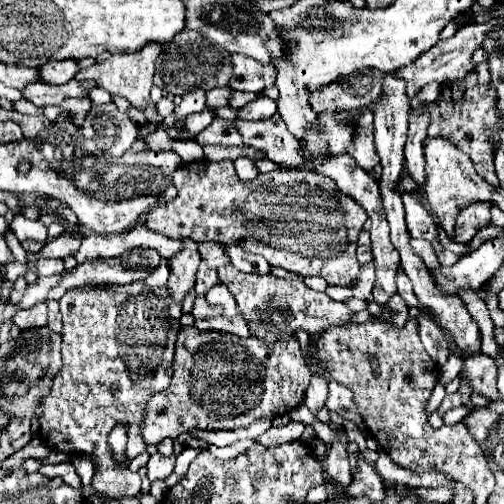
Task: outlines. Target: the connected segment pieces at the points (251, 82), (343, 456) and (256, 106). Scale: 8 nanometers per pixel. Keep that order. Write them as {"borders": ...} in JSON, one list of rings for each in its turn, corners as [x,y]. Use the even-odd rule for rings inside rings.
{"borders":[[[[237,53],[231,55],[233,61],[233,75],[229,87],[235,91],[261,91],[271,87],[275,81],[275,67],[273,65],[259,65],[259,61],[251,61],[251,57],[239,57]]],[[[339,433],[339,439],[331,445],[325,461],[323,461],[327,477],[335,481],[335,485],[349,485],[351,471],[349,471],[349,455],[347,455],[347,439],[345,433]]],[[[259,97],[251,103],[247,103],[241,111],[239,111],[239,119],[267,119],[269,115],[273,115],[277,111],[277,103],[269,97]]]]}

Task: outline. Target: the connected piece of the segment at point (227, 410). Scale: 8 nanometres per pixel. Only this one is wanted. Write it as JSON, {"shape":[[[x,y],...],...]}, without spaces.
{"shape":[[[183,327],[175,343],[171,385],[147,403],[141,435],[147,445],[157,445],[165,437],[175,439],[191,429],[239,429],[257,419],[271,421],[303,403],[309,379],[311,371],[297,337],[283,337],[269,347],[257,337],[241,339],[231,333],[199,333],[195,327]]]}

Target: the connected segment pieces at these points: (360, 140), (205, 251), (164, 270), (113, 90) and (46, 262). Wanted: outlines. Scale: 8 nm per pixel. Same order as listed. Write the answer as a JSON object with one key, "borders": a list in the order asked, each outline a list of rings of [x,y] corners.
{"borders":[[[[365,111],[357,121],[357,137],[353,145],[347,149],[347,153],[355,157],[355,165],[361,165],[361,169],[367,169],[367,171],[371,171],[380,162],[379,155],[375,153],[371,111]]],[[[201,243],[199,253],[201,253],[201,259],[207,263],[207,267],[217,269],[221,265],[229,265],[229,257],[219,243]]],[[[161,259],[161,263],[143,279],[143,283],[145,283],[147,287],[165,287],[169,275],[171,275],[169,259]]],[[[147,45],[143,49],[139,49],[139,53],[121,53],[121,55],[111,55],[107,61],[103,63],[95,63],[89,69],[81,69],[77,73],[79,81],[95,81],[99,87],[107,89],[111,95],[119,95],[125,97],[127,101],[143,112],[145,106],[150,102],[150,91],[153,87],[153,77],[155,72],[155,59],[161,53],[163,45]]],[[[39,257],[35,261],[35,269],[37,269],[39,277],[47,277],[47,275],[55,275],[55,273],[63,273],[65,271],[61,259],[45,259],[45,257]]]]}

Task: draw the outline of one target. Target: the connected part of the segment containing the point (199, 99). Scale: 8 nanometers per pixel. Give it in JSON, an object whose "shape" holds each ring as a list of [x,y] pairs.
{"shape":[[[193,89],[187,95],[183,95],[181,99],[183,101],[174,109],[174,114],[181,120],[205,107],[205,91],[203,89]]]}

